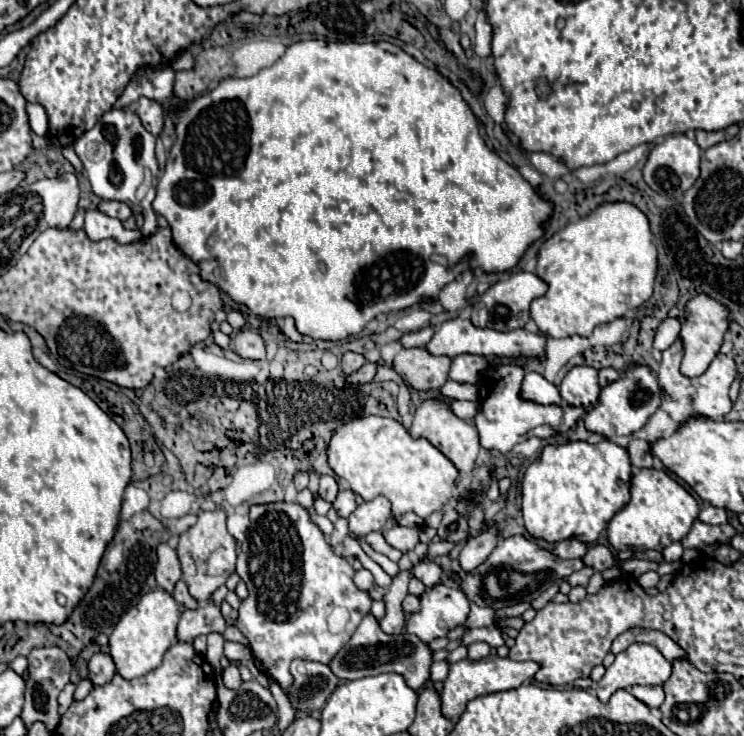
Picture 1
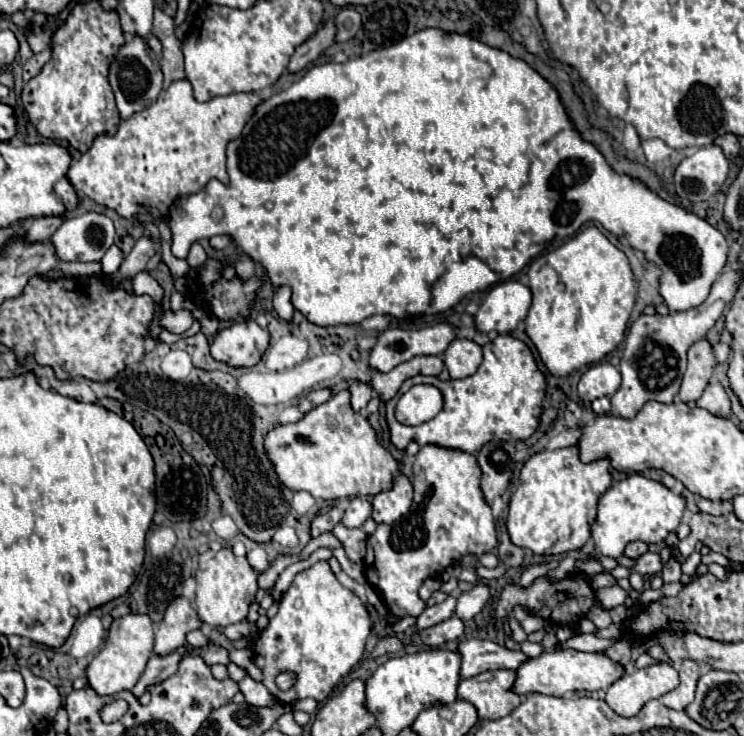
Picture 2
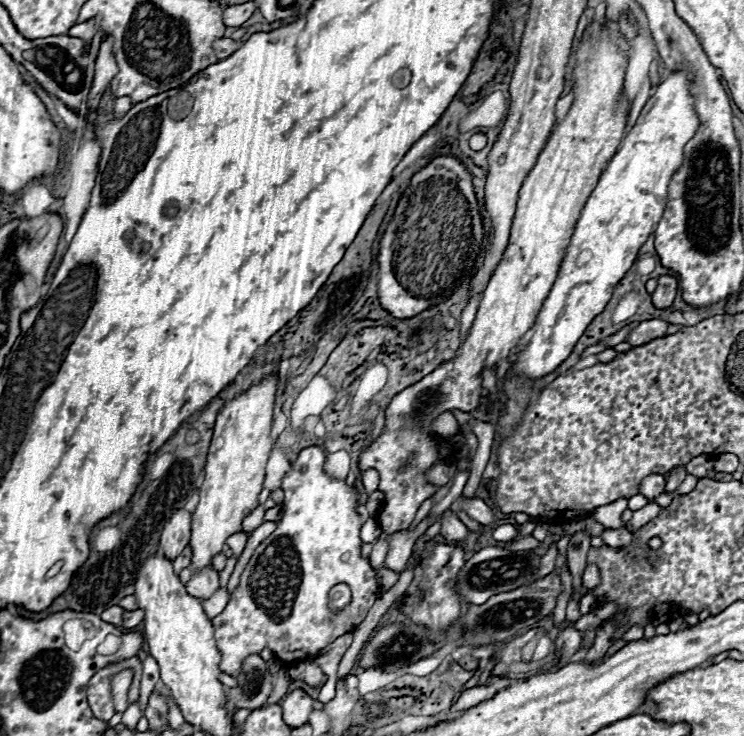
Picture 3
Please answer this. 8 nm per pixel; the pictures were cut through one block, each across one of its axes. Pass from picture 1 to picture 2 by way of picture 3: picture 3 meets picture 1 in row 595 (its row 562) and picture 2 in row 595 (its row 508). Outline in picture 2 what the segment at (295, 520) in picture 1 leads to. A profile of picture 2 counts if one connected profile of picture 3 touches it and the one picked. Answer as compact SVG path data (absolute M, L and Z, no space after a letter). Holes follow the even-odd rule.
M320 560L296 574L278 604L278 614L270 618L270 624L254 640L254 664L264 674L262 684L282 704L292 704L300 698L322 702L340 678L360 662L370 630L372 620L366 606L352 590L336 580L328 562ZM282 670L290 670L298 676L298 682L288 692L282 692L274 684L276 674Z

